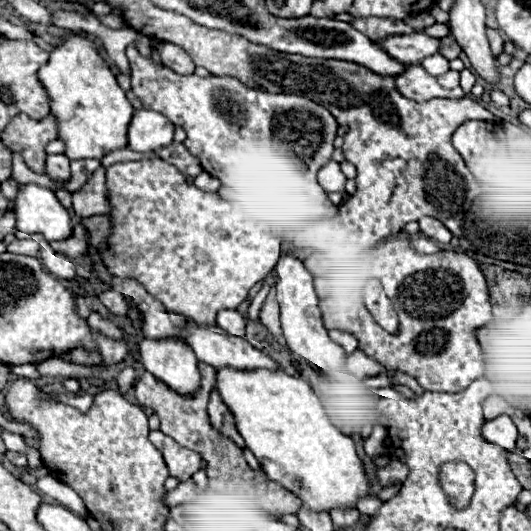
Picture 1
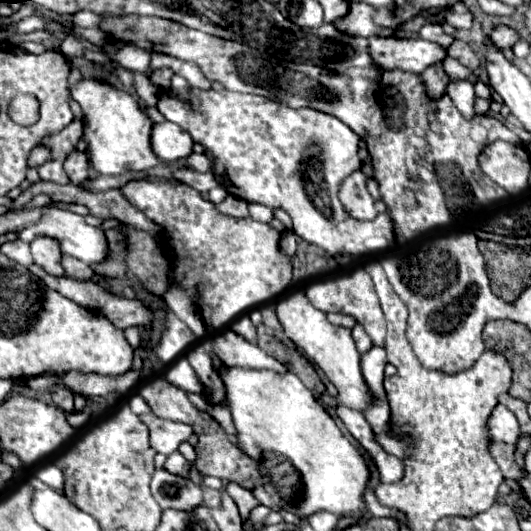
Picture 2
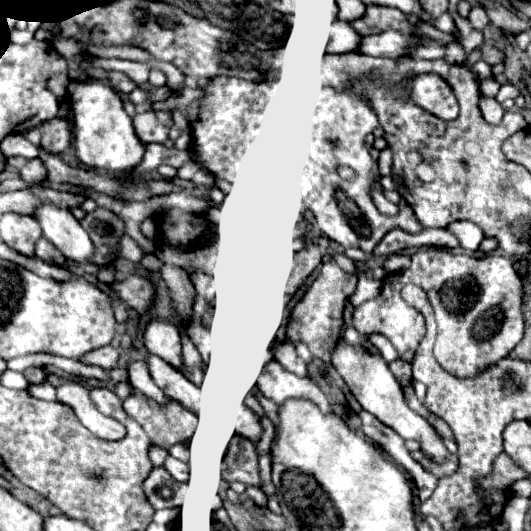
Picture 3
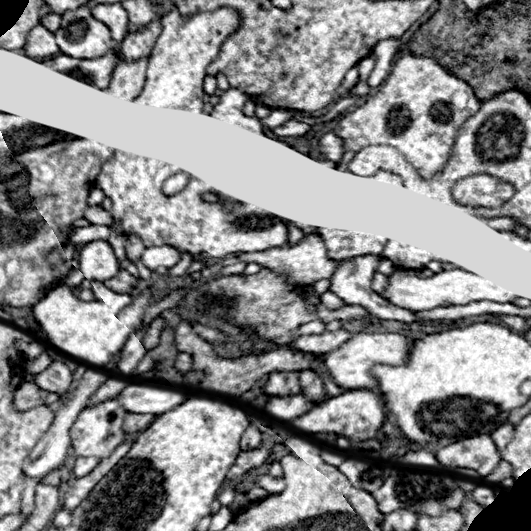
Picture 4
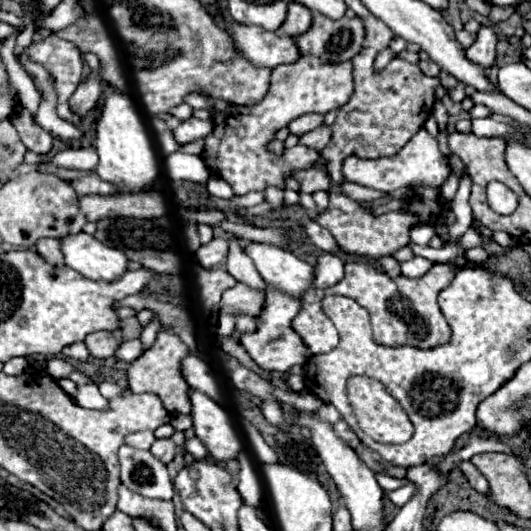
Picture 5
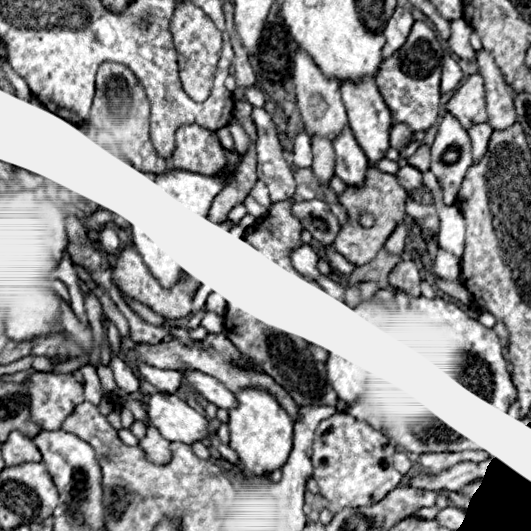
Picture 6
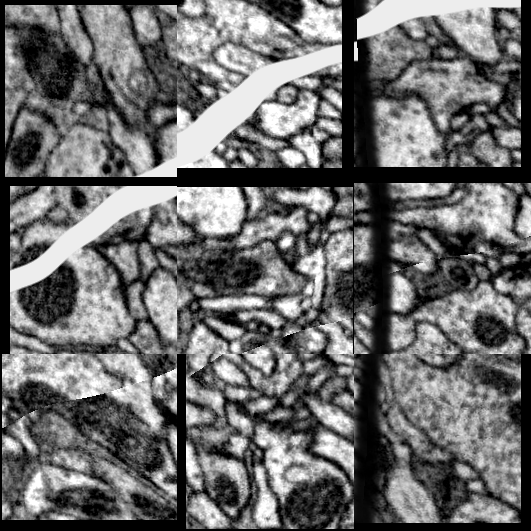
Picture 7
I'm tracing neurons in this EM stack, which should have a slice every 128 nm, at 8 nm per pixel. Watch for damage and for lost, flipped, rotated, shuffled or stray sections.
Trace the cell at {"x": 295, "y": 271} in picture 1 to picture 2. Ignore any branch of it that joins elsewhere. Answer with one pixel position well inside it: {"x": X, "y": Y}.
{"x": 331, "y": 348}

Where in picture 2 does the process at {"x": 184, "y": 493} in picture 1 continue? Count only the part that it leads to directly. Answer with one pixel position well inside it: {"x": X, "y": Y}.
{"x": 177, "y": 464}

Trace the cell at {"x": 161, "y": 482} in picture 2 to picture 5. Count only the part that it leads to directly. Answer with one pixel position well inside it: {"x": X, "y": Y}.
{"x": 143, "y": 474}

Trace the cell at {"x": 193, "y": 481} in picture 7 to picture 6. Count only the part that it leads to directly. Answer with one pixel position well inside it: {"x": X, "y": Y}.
{"x": 479, "y": 134}

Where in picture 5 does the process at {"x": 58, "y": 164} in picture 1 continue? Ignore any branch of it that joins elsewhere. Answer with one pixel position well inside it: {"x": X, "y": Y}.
{"x": 87, "y": 94}

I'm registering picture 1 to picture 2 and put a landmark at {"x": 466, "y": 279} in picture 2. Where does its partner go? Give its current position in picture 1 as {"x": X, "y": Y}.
{"x": 469, "y": 296}

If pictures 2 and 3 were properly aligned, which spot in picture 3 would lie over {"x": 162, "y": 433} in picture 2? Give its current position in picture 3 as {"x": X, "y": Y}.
{"x": 156, "y": 444}

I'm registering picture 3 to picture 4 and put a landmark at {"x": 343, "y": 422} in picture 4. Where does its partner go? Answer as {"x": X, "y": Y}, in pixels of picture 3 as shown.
{"x": 243, "y": 429}

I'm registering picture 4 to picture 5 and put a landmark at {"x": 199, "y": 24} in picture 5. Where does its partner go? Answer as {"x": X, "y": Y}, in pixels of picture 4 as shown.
{"x": 47, "y": 134}

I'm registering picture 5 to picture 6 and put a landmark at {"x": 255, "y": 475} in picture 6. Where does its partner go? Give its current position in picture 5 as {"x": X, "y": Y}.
{"x": 119, "y": 124}

